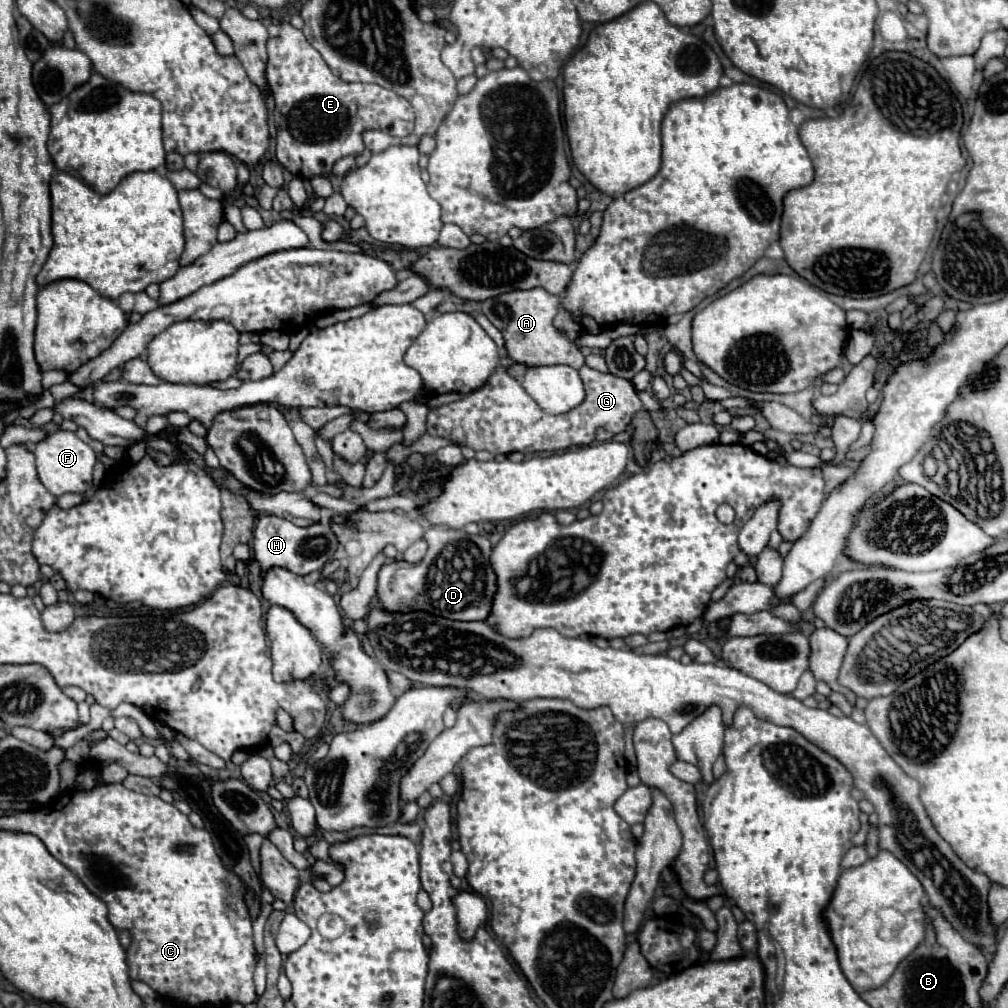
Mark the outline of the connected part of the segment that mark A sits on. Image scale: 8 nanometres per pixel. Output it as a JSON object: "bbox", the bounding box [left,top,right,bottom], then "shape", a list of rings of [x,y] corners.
{"bbox":[480,287,584,369],"shape":[[[536,287],[528,291],[502,293],[494,299],[482,301],[480,305],[488,321],[502,333],[506,351],[516,363],[522,363],[528,367],[564,363],[574,369],[580,369],[584,365],[584,355],[580,347],[572,339],[568,339],[562,329],[554,327],[554,317],[558,313],[556,309],[560,309],[560,297],[550,295],[542,287]]]}

